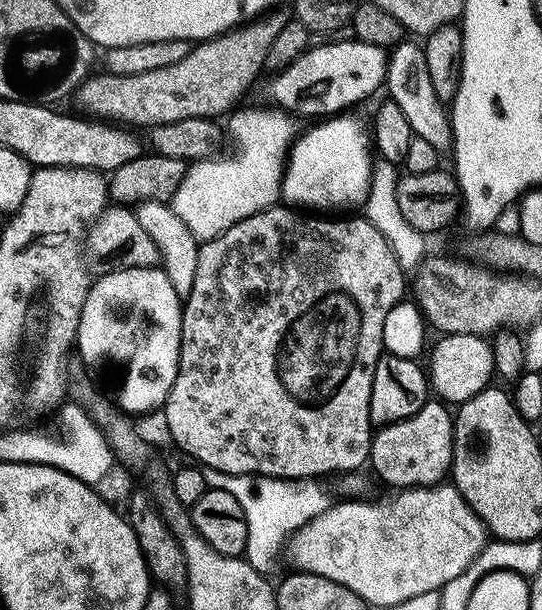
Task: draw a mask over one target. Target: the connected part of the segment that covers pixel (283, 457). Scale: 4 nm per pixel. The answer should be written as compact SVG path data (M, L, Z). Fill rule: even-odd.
M273 206L263 209L262 212L251 214L243 220L229 226L219 236L212 237L210 240L203 240L198 245L198 261L196 262L196 279L192 281L192 294L188 294L188 298L182 305L182 337L180 338L180 350L178 351L178 369L176 370L176 378L172 382L172 390L168 394L164 405L164 413L166 412L166 428L170 431L170 436L187 452L191 461L197 462L204 468L212 468L214 470L223 471L224 474L248 474L248 475L268 475L275 476L278 479L290 480L309 480L311 478L323 478L322 476L330 476L333 472L337 474L345 474L347 472L356 472L369 461L370 458L370 441L372 439L372 425L370 422L370 399L372 398L372 378L376 374L376 362L382 355L384 349L382 347L382 335L384 334L384 318L388 318L388 310L392 310L392 306L403 303L402 287L407 287L408 276L397 261L396 254L393 253L392 246L384 238L384 234L380 232L368 219L361 215L354 214L351 220L325 220L322 214L303 214L301 211L295 210L290 206Z

